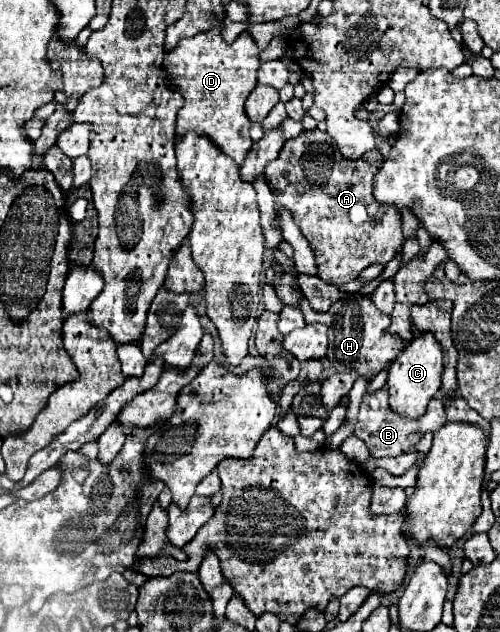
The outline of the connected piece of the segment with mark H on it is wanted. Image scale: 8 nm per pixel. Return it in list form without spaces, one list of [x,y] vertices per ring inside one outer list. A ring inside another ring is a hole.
[[[351,293],[343,299],[339,299],[337,303],[333,303],[327,313],[311,311],[303,303],[303,315],[305,315],[307,323],[323,323],[329,327],[327,359],[331,361],[331,365],[337,371],[351,371],[353,369],[359,375],[375,375],[405,349],[405,343],[401,339],[397,339],[397,335],[389,333],[389,325],[391,325],[389,315],[379,311],[369,295]]]

